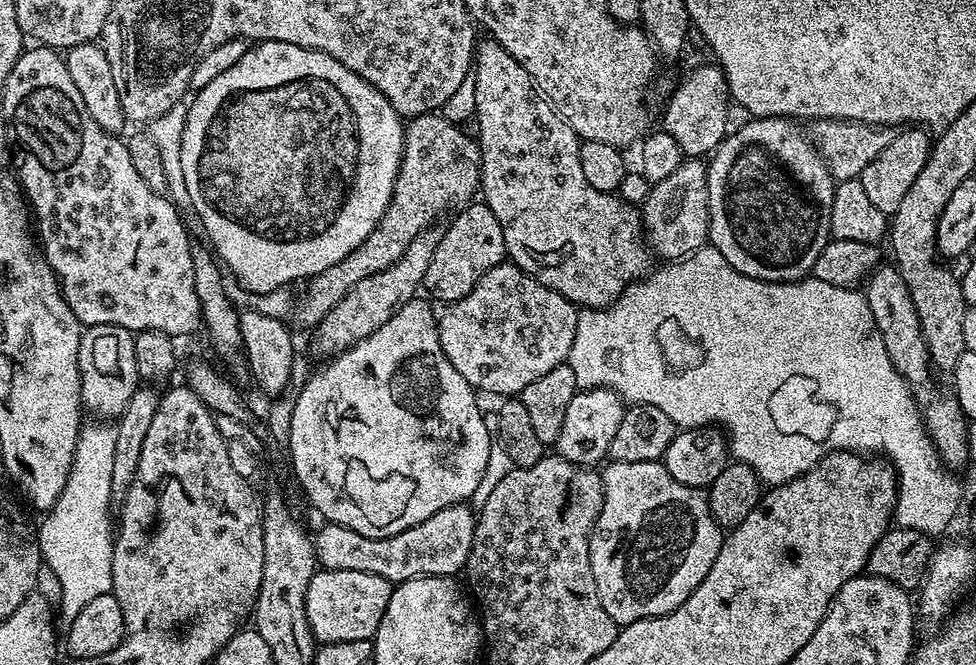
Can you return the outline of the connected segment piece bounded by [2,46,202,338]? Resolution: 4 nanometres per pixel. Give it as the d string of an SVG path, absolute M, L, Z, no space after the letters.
M29 47L17 58L16 65L10 70L6 82L2 85L2 92L4 92L2 118L7 122L10 133L10 153L12 152L12 164L16 167L14 175L20 181L21 189L30 205L34 228L38 233L38 243L46 262L50 270L56 272L62 294L81 325L113 324L127 328L133 334L146 328L157 328L173 338L188 336L195 328L199 329L202 321L198 294L194 294L194 262L192 261L194 244L193 241L188 241L184 220L180 217L179 210L171 204L173 201L167 195L159 196L153 192L137 170L134 170L125 141L119 135L104 132L102 126L98 126L98 122L90 118L90 110L86 110L86 102L82 102L82 94L78 94L78 86L74 86L74 78L70 78L68 73L67 59L55 48Z

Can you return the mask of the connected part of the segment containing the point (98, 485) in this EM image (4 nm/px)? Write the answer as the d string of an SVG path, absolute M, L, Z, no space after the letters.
M108 422L81 423L80 437L74 450L74 462L68 475L66 486L62 486L62 494L58 494L58 502L47 509L45 518L38 524L40 555L43 563L54 574L66 576L66 592L82 592L82 606L87 606L98 594L112 591L112 545L114 543L114 505L110 481L114 471L114 438L116 429Z

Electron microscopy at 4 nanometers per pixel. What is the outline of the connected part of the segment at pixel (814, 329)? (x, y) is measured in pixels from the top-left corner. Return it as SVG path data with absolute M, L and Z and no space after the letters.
M711 246L699 248L692 256L685 256L679 262L668 262L660 267L664 268L657 272L656 269L649 271L647 276L633 280L632 285L608 308L586 308L579 313L578 326L574 330L574 344L570 346L566 361L570 370L574 370L577 389L609 388L629 405L658 406L658 410L667 414L680 430L719 426L726 433L731 459L750 466L750 470L758 474L760 483L764 486L785 484L798 478L831 452L882 454L883 459L896 472L895 523L906 530L918 530L933 538L939 537L939 532L947 530L952 515L960 508L960 480L956 477L959 475L953 474L940 463L940 456L920 418L915 395L890 362L886 346L882 342L882 334L876 328L876 319L874 314L870 314L868 298L863 291L830 286L830 282L815 278L790 282L766 282L750 278L734 270L734 266L730 266L730 262L726 262L726 258L722 258L722 254L718 254L718 250Z

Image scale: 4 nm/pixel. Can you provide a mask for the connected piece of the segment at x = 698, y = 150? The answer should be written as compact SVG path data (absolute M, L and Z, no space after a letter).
M707 63L690 69L681 78L680 85L673 90L672 97L664 108L663 131L668 132L670 138L674 138L674 142L678 142L678 146L688 158L704 158L715 152L716 147L724 141L730 131L728 83L719 64Z

